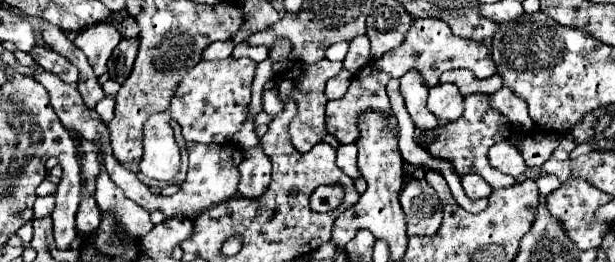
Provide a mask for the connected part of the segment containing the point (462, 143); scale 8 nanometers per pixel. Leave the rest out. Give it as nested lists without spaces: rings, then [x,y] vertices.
[[[475,94],[475,96],[467,96],[465,98],[465,112],[459,120],[443,124],[439,128],[435,128],[435,136],[437,140],[433,144],[429,144],[427,152],[431,156],[449,160],[455,166],[455,172],[459,176],[465,174],[477,174],[481,176],[491,188],[507,188],[513,186],[515,180],[503,172],[497,172],[487,158],[487,152],[493,144],[501,142],[501,140],[509,140],[513,134],[513,126],[509,122],[507,116],[503,116],[501,112],[493,110],[489,104],[489,96],[487,94]]]

